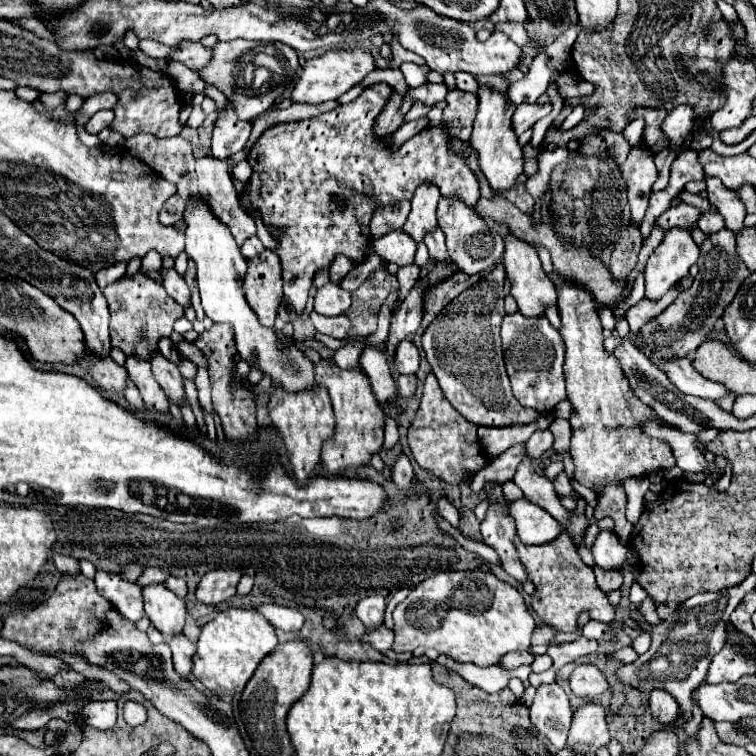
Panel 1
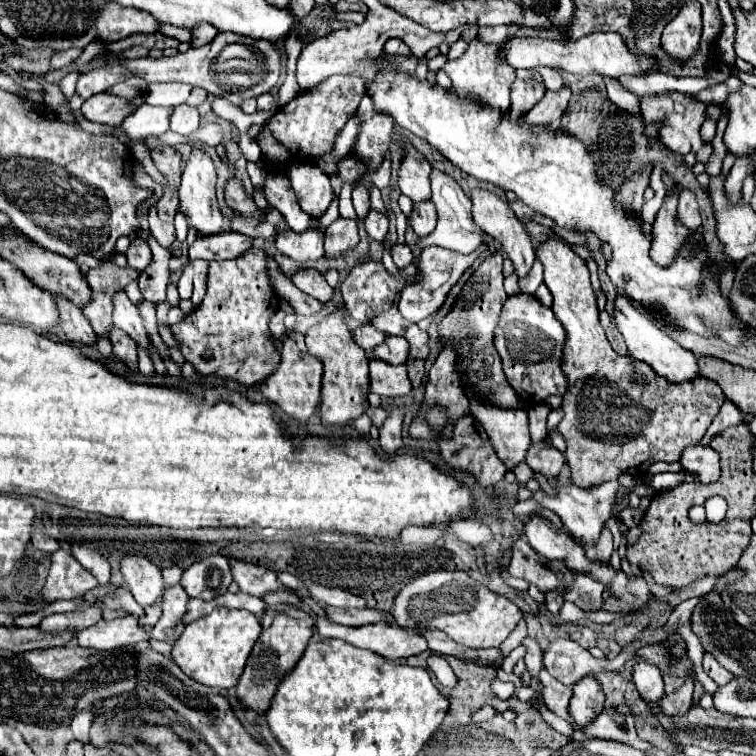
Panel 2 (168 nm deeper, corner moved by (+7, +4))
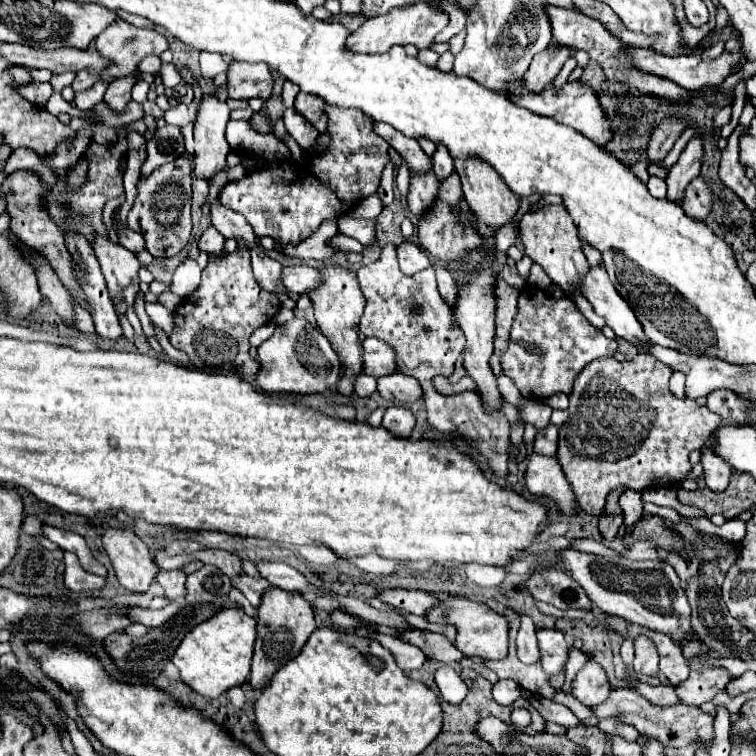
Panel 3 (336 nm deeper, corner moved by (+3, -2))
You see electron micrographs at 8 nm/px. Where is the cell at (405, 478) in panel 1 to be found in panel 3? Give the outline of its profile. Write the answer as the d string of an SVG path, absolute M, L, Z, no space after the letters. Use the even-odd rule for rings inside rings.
M389 407L383 415L383 425L387 431L409 437L413 427L415 427L415 417L409 409L405 407Z

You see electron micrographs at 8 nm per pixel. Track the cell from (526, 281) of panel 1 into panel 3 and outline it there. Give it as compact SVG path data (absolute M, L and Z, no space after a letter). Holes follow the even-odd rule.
M457 157L455 171L461 177L465 199L479 221L497 229L515 217L515 211L519 207L519 197L513 195L513 191L509 191L509 187L505 187L505 181L497 175L497 171L487 161L477 159L477 157Z

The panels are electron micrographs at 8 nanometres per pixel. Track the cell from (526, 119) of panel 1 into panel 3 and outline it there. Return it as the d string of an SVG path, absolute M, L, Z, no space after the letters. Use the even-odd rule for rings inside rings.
M559 45L555 51L537 53L523 77L525 87L529 87L529 91L541 91L547 83L551 83L557 77L569 55L571 55L571 47L567 45Z

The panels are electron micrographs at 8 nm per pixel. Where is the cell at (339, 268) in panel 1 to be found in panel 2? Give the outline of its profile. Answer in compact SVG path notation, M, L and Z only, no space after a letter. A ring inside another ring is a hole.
M337 219L325 229L325 257L337 259L345 251L355 249L359 243L357 221L351 219Z

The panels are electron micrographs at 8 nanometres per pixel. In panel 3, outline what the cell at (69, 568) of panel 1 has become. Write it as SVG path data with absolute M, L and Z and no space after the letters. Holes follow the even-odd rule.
M25 515L25 521L23 521L23 531L29 533L29 535L41 535L41 521L39 517L35 515Z

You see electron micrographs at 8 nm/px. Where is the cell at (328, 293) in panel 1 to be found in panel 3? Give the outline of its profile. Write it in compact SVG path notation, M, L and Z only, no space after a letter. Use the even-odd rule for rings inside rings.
M297 263L297 265L287 265L283 269L283 285L291 293L305 293L319 283L317 269L307 265L307 263Z

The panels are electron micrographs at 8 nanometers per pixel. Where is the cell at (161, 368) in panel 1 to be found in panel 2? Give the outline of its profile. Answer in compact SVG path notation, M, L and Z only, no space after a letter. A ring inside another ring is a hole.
M117 293L117 301L113 309L113 323L117 329L123 329L151 357L151 339L143 327L143 317L139 309L127 299L125 293Z

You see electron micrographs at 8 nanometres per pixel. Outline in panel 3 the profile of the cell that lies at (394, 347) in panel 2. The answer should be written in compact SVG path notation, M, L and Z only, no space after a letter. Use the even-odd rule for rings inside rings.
M365 339L363 343L363 369L361 373L371 375L371 377L383 377L383 375L391 375L397 371L395 365L395 355L393 349L387 347L385 343L381 343L379 339Z

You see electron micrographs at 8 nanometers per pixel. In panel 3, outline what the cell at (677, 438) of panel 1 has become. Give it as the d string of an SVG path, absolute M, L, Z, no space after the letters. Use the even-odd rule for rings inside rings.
M705 449L701 455L701 463L703 463L705 485L713 491L725 491L731 475L733 475L733 469L725 467L725 463L721 463L721 459L717 459L717 455L709 455L709 451L705 451Z

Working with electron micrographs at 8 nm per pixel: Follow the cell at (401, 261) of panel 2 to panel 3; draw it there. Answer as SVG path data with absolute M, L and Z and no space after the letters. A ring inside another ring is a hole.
M403 241L401 245L397 245L397 257L399 257L401 271L409 277L419 273L419 271L425 271L427 267L431 267L431 261L429 261L427 253L417 243Z

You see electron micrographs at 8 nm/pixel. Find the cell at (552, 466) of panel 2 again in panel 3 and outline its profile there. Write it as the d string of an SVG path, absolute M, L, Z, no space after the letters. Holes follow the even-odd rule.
M549 423L545 429L537 429L535 435L535 443L533 449L541 455L553 455L555 457L555 449L557 449L557 427L553 423Z

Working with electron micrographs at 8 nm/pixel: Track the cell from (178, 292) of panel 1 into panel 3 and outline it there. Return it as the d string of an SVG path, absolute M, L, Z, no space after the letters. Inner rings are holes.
M131 229L119 231L119 243L121 243L123 247L127 247L129 251L139 251L139 249L145 247L145 241L141 239L141 235L137 235L137 233L131 231Z

